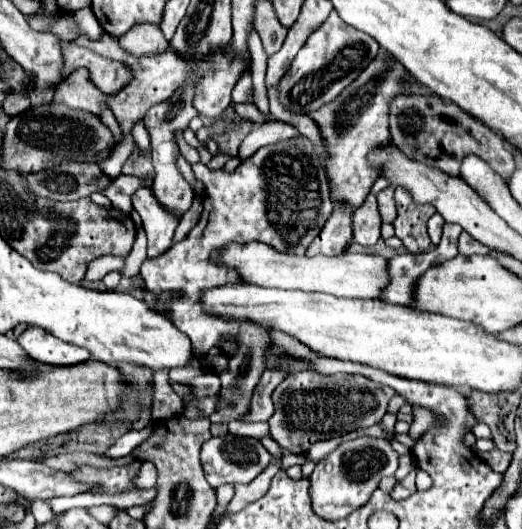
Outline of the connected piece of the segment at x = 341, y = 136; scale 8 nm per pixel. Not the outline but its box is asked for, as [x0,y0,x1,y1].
[311,57,407,207]

